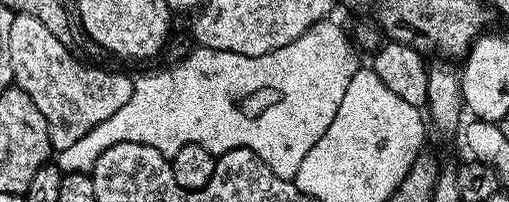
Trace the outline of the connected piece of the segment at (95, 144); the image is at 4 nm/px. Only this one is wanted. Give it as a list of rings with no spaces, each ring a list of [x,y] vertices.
[[[325,20],[311,26],[302,36],[298,36],[298,40],[294,40],[266,56],[251,58],[250,56],[242,56],[238,52],[222,52],[214,48],[200,46],[196,48],[193,54],[186,55],[177,66],[172,66],[169,70],[160,70],[157,74],[144,74],[140,79],[137,77],[132,87],[130,100],[126,100],[126,104],[122,104],[122,108],[118,108],[118,112],[114,112],[114,116],[110,116],[110,120],[102,120],[102,124],[98,124],[93,130],[86,132],[86,136],[82,136],[82,140],[74,140],[74,144],[70,144],[70,148],[59,151],[55,155],[54,163],[64,174],[87,174],[94,168],[98,156],[102,156],[102,152],[106,152],[106,148],[110,148],[119,142],[146,144],[150,148],[154,148],[157,155],[160,156],[164,156],[164,154],[171,156],[178,153],[184,146],[198,144],[217,156],[231,150],[252,150],[268,165],[270,172],[274,172],[274,176],[289,180],[295,179],[298,168],[302,168],[302,160],[306,160],[306,152],[310,152],[310,148],[314,148],[314,144],[318,140],[322,140],[326,128],[330,128],[330,124],[334,124],[334,116],[338,116],[338,104],[342,104],[342,96],[346,96],[346,88],[350,85],[352,77],[356,75],[358,69],[358,63],[356,63],[357,47],[353,45],[350,38],[349,42],[342,27],[335,26],[332,20]]]

